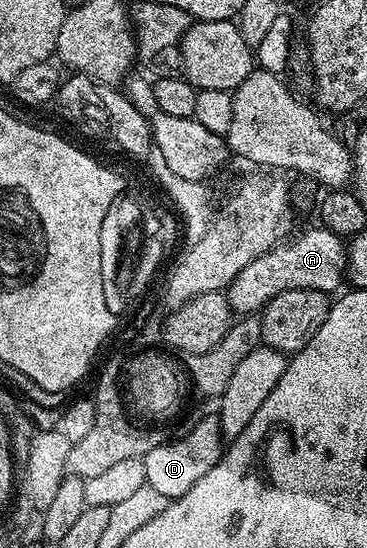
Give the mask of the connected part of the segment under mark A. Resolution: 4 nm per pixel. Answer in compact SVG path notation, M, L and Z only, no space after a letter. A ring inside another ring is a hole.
M315 227L315 229L307 230L306 233L299 234L294 241L288 241L274 245L272 249L259 255L259 259L251 259L251 263L247 263L247 267L243 267L243 271L239 271L239 275L235 275L235 279L227 290L229 308L234 314L256 314L267 302L275 299L275 295L288 289L314 289L333 295L342 288L342 286L340 287L341 281L343 285L347 277L347 245L339 234L333 234L322 227Z

